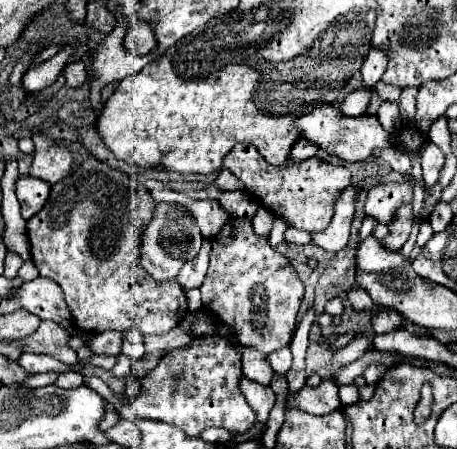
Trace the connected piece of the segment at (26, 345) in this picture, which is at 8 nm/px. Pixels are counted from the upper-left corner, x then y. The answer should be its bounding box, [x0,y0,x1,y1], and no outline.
[16,320,78,370]

